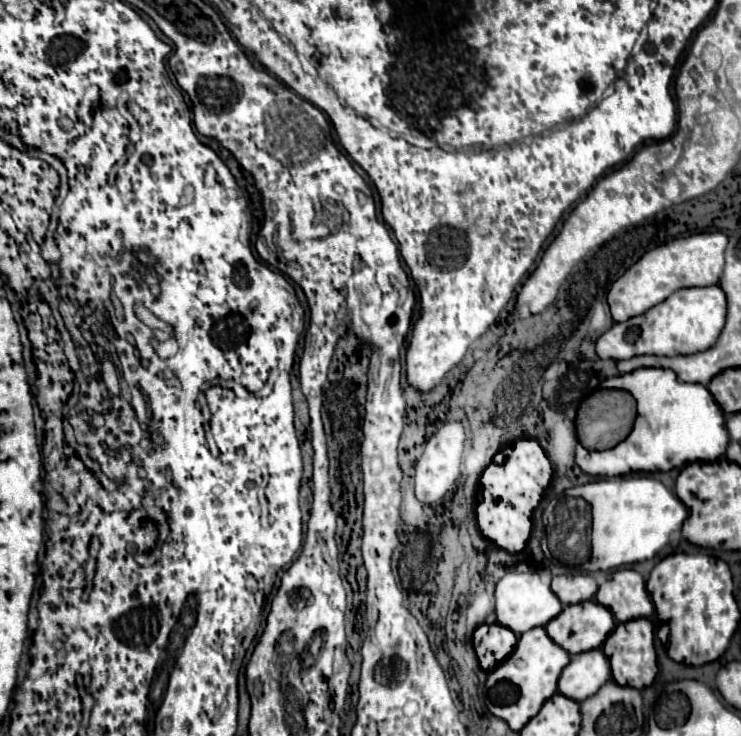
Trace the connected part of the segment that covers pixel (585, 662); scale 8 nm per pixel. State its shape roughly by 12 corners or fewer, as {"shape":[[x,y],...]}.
{"shape":[[601,648],[571,656],[559,694],[575,702],[611,680]]}

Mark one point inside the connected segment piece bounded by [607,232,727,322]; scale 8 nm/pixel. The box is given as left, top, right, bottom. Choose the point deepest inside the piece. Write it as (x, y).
(697, 260)

